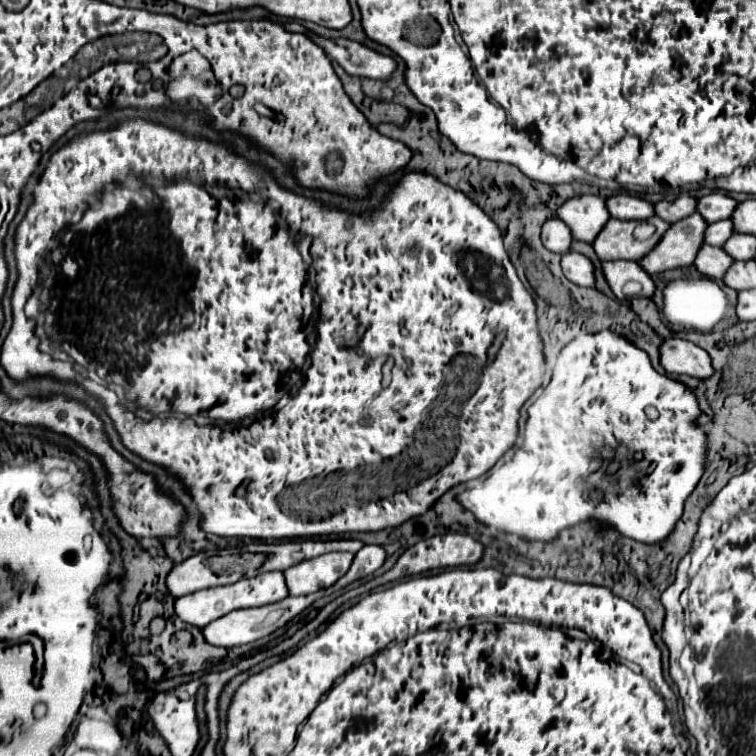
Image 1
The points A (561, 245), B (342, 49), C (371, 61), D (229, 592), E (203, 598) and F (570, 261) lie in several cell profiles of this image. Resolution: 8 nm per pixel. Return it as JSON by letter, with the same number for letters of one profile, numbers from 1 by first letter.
{"A":1,"B":2,"C":2,"D":3,"E":3,"F":4}

